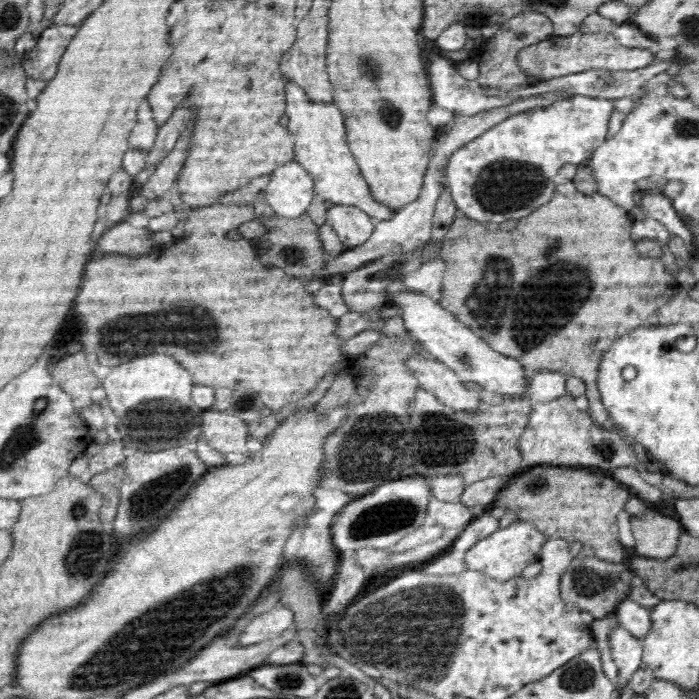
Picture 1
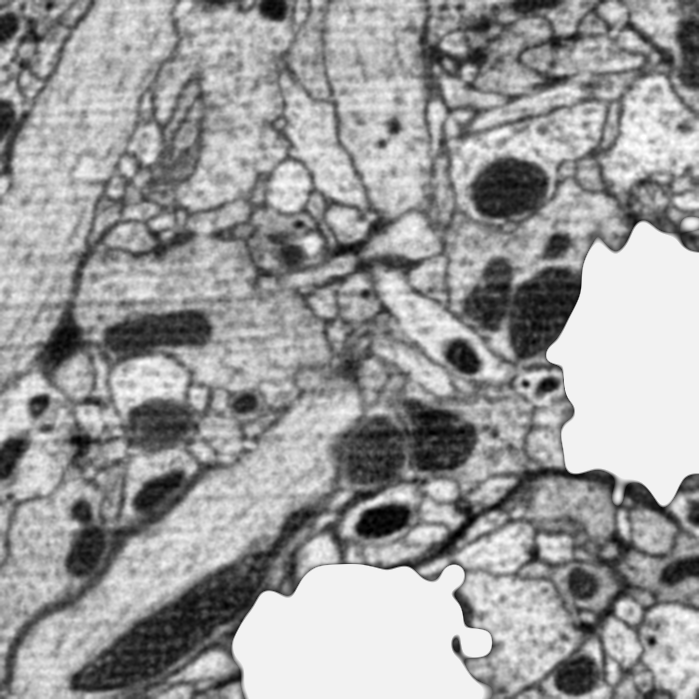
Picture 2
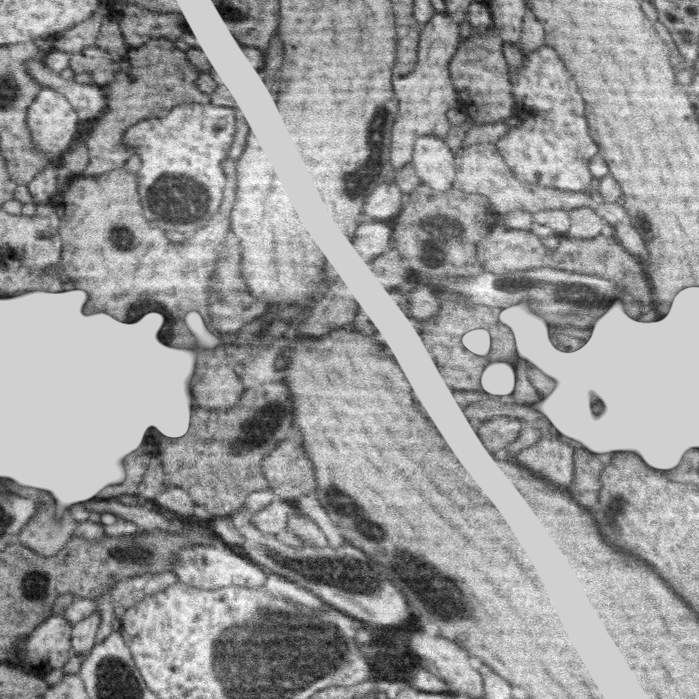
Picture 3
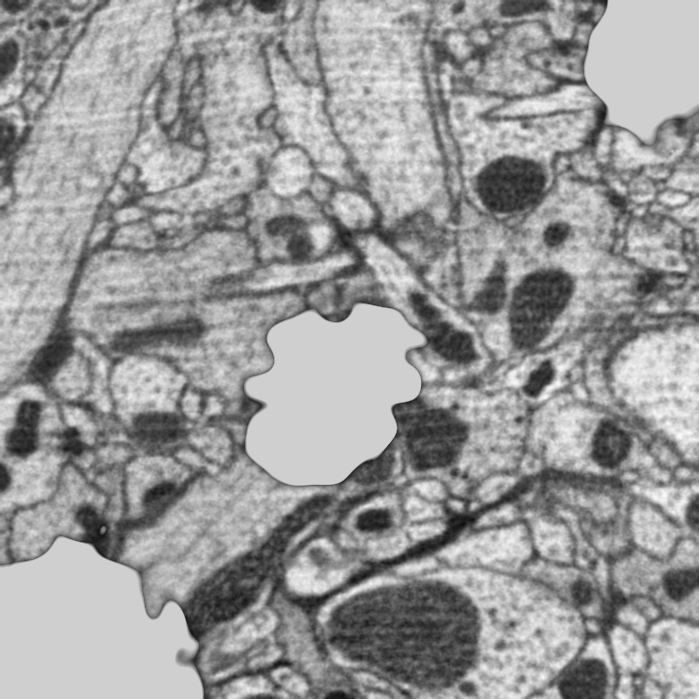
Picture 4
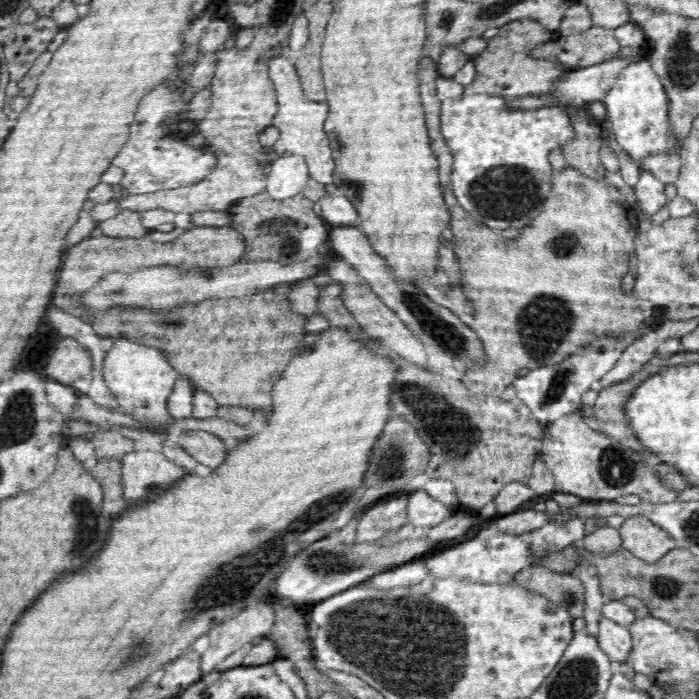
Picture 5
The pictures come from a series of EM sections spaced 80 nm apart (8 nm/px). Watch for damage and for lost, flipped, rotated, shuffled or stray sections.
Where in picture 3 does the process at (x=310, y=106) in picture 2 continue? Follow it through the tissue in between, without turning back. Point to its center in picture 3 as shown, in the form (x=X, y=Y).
(x=427, y=94)

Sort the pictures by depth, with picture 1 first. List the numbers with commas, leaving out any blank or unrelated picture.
1, 2, 4, 5, 3

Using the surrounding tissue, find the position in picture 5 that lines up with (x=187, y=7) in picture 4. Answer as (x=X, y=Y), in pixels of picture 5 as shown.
(x=191, y=25)

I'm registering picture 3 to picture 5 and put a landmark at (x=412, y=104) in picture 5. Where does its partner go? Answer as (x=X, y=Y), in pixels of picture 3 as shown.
(x=293, y=89)

